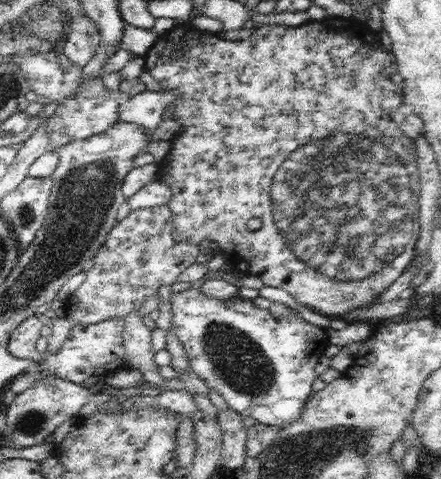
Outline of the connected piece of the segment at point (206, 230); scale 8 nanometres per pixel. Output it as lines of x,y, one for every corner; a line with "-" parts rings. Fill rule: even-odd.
339,17
334,21
310,21
297,28
263,25
241,37
202,32
190,26
177,30
164,28
155,46
145,55
145,70
154,76
155,86
163,91
176,86
181,91
181,98
175,102
175,107
182,131
175,137
171,150
164,159
161,178
172,188
174,194
168,205
174,211
178,237
197,245
201,240
218,242
232,274
260,276
266,286
283,288
296,301
311,309
313,316
322,322
334,322
345,313
379,302
382,294
395,284
403,273
409,271
409,266
418,256
418,246
411,246
411,242
417,242
420,237
419,196
422,186
419,180
419,153
416,152
416,138
407,136
401,130
403,120
413,110
408,102
403,102
403,78
399,74
399,65
391,49
357,48
353,46
357,44
357,36
359,34
355,20
350,17
-
389,114
391,122
399,126
399,138
395,138
397,134
381,134
379,130
379,126
387,126
385,120

